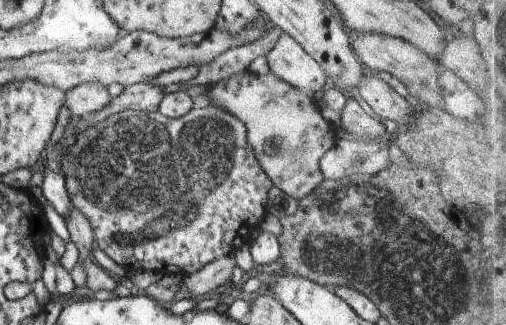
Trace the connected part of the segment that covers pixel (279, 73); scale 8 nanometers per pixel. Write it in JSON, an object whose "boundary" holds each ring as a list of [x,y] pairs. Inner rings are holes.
{"boundary":[[[284,33],[276,38],[265,57],[270,73],[309,96],[328,85],[317,62]]]}

